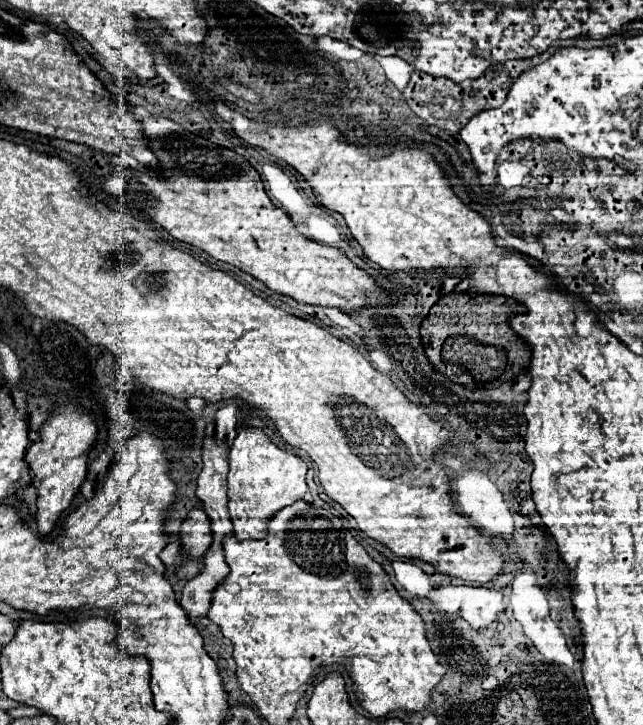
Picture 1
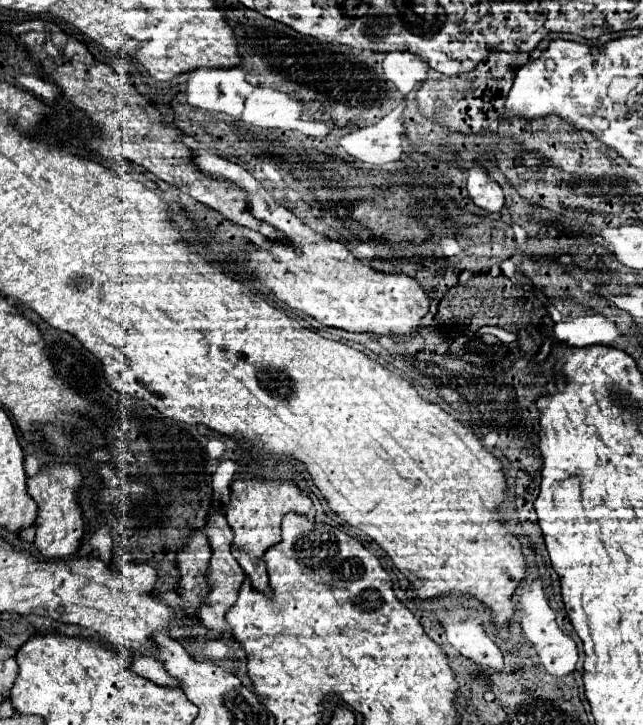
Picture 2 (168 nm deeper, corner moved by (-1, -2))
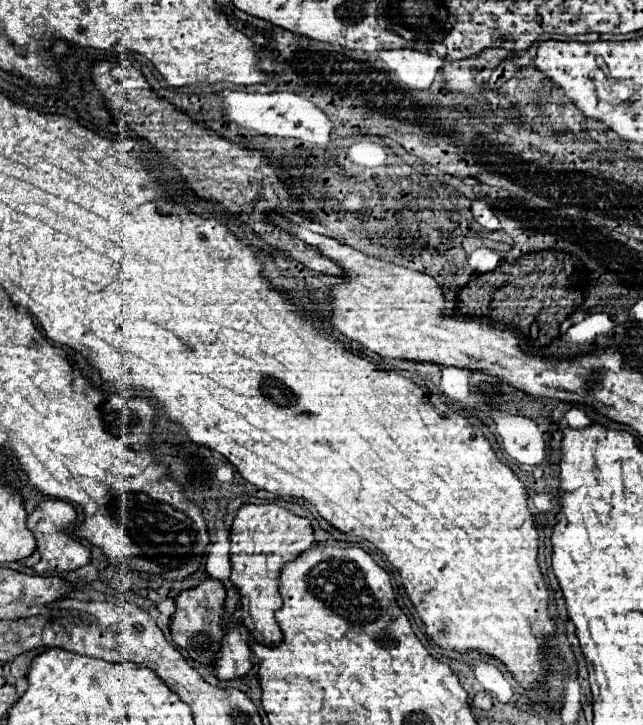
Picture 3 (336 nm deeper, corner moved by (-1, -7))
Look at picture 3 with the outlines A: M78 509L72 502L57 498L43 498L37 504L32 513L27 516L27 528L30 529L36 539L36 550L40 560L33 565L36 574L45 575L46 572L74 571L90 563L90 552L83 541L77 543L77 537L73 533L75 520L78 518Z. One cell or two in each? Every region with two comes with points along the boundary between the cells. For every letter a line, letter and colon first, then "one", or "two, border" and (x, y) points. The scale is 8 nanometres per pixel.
A: one

